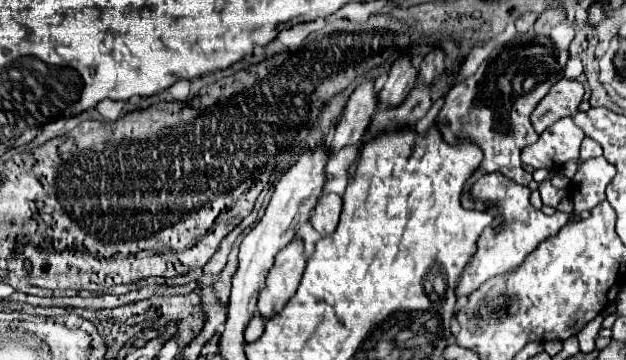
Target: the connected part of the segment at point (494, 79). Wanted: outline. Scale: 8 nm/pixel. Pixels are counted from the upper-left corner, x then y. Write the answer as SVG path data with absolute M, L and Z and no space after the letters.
M535 31L523 33L523 35L515 35L513 41L509 41L507 45L501 45L497 49L491 51L491 55L479 65L477 73L471 75L469 79L463 79L461 83L457 83L447 95L445 95L445 103L437 115L437 127L443 133L447 143L457 143L459 137L471 139L473 143L477 143L483 153L483 165L481 169L485 169L487 173L501 173L507 179L511 179L513 183L519 185L527 185L533 177L531 173L527 173L521 167L521 149L535 143L539 139L539 135L535 133L535 129L531 127L529 115L535 109L535 105L541 101L541 97L559 81L563 79L563 71L565 71L565 63L569 59L569 51L561 51L555 47L555 43L545 37L545 35L537 35Z

